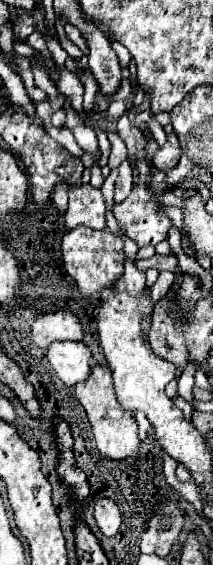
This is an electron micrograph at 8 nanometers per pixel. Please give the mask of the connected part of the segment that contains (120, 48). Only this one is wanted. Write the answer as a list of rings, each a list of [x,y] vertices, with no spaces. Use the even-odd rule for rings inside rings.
[[[112,43],[112,47],[114,47],[114,51],[116,51],[116,55],[118,55],[118,59],[120,59],[120,67],[122,69],[128,69],[128,65],[130,65],[130,61],[132,61],[132,55],[130,55],[130,51],[122,45],[122,43]]]

